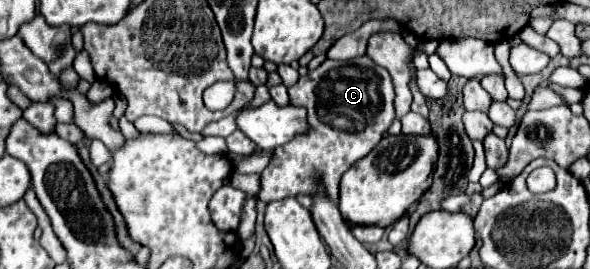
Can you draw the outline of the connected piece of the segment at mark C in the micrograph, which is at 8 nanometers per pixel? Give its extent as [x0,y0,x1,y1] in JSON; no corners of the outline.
[259,55,395,203]

